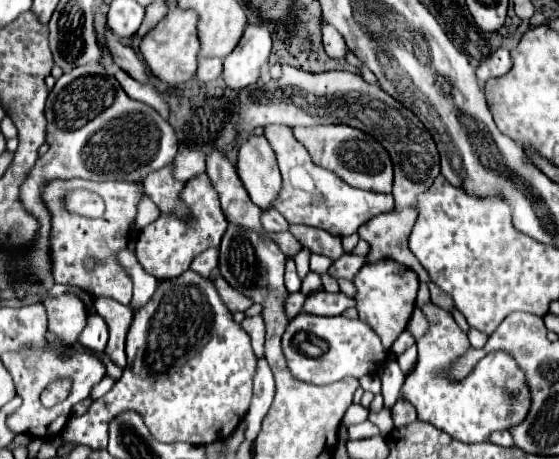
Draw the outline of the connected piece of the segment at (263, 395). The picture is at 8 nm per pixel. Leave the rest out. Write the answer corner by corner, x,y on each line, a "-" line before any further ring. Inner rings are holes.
258,359
258,369
254,375
254,397
252,397
252,405
250,411
246,413
246,421
248,421
248,429
246,429
246,441
254,441
258,437
262,419
266,417
270,405
274,399
274,377
272,371
266,363
266,359

